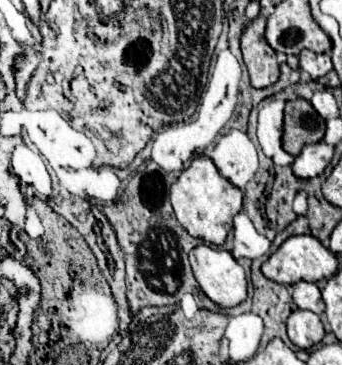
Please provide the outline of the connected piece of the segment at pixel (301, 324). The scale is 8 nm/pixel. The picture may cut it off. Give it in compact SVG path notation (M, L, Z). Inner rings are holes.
M295 309L291 317L287 319L287 335L291 343L297 345L299 349L309 349L323 339L325 329L323 329L319 315L311 311Z

